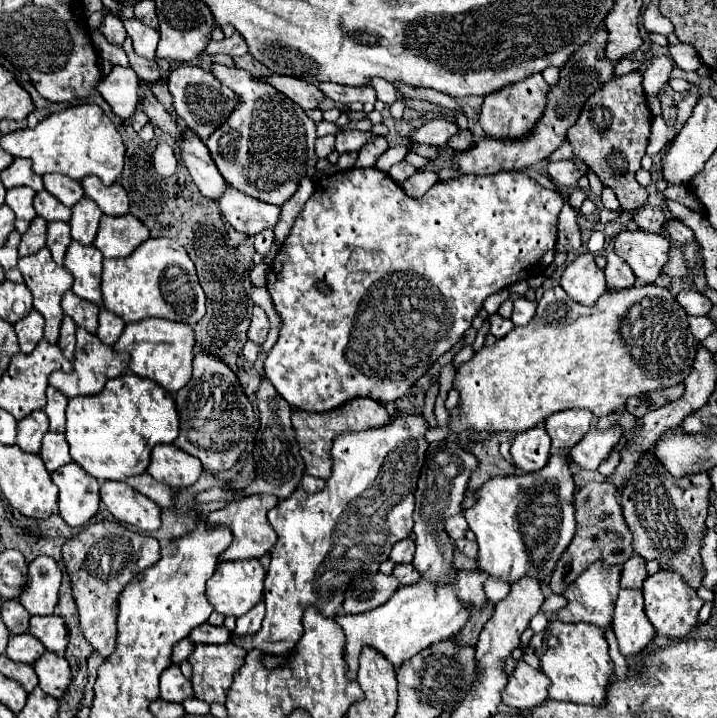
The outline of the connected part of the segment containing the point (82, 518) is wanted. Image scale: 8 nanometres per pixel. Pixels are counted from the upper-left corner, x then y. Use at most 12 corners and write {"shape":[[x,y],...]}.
{"shape":[[76,463],[52,473],[60,515],[80,527],[98,513],[100,485]]}

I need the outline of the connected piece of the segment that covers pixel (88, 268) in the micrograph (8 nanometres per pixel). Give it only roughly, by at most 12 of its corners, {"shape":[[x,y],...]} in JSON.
{"shape":[[72,241],[72,291],[102,307],[102,253]]}

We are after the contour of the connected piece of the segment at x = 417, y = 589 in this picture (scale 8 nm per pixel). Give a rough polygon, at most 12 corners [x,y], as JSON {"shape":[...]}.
{"shape":[[488,575],[402,585],[380,609],[338,615],[348,679],[362,647],[398,669],[452,639]]}

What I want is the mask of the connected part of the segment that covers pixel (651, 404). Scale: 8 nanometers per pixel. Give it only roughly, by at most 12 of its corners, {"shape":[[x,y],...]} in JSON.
{"shape":[[684,383],[630,397],[628,413],[642,419],[670,401],[680,399]]}

